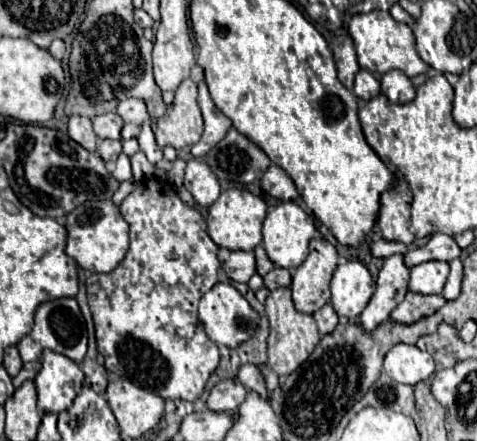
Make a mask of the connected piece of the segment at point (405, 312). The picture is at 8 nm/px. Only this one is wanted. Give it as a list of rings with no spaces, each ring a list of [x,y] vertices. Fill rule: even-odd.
[[[409,292],[403,298],[403,302],[391,312],[391,322],[411,326],[411,324],[419,322],[421,318],[435,314],[439,308],[445,306],[445,302],[447,300],[443,296],[425,296],[425,294]]]

